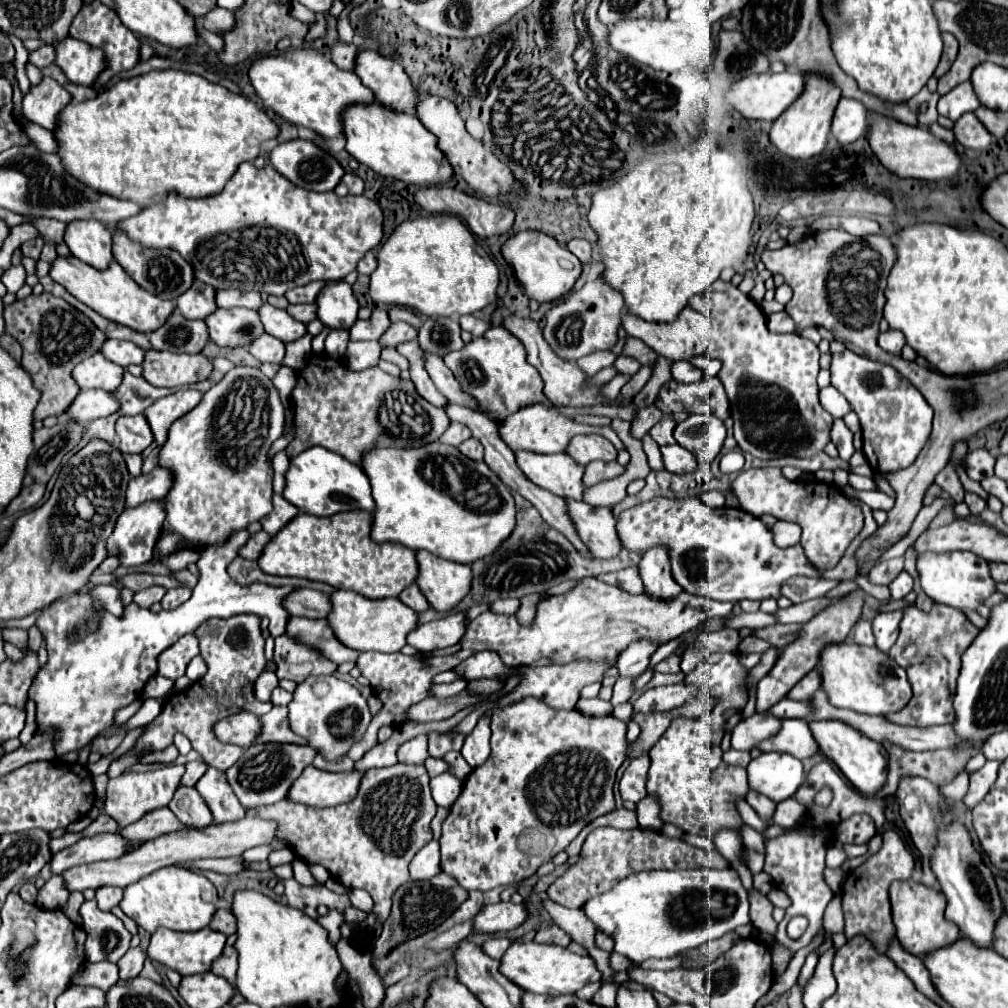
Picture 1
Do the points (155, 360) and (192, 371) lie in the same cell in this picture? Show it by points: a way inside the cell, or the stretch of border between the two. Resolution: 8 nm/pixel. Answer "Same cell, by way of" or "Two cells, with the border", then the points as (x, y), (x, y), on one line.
Same cell, by way of (190, 369)

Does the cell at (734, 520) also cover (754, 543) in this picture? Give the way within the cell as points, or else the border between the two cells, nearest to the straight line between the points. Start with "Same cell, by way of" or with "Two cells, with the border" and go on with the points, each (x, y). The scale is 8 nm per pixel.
Same cell, by way of (744, 534)

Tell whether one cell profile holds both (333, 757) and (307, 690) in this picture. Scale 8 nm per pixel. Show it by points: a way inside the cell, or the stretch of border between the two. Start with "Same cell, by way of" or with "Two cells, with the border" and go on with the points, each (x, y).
Same cell, by way of (316, 718)

